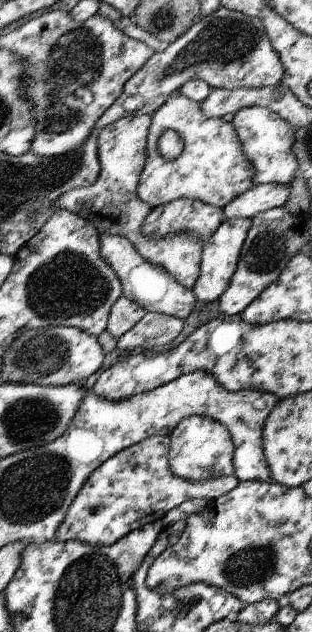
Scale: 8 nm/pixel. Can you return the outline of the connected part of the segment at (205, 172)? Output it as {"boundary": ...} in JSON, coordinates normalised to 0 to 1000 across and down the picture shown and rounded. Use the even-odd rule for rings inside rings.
{"boundary":[[[564,147],[538,153],[484,182],[471,258],[442,290],[449,326],[494,331],[577,313],[603,313],[715,329],[824,293],[808,255],[795,255],[782,245],[779,225],[740,187],[660,185],[641,165]],[[538,204],[564,207],[590,223],[590,239],[558,255],[532,255],[506,236],[513,214]]]}

